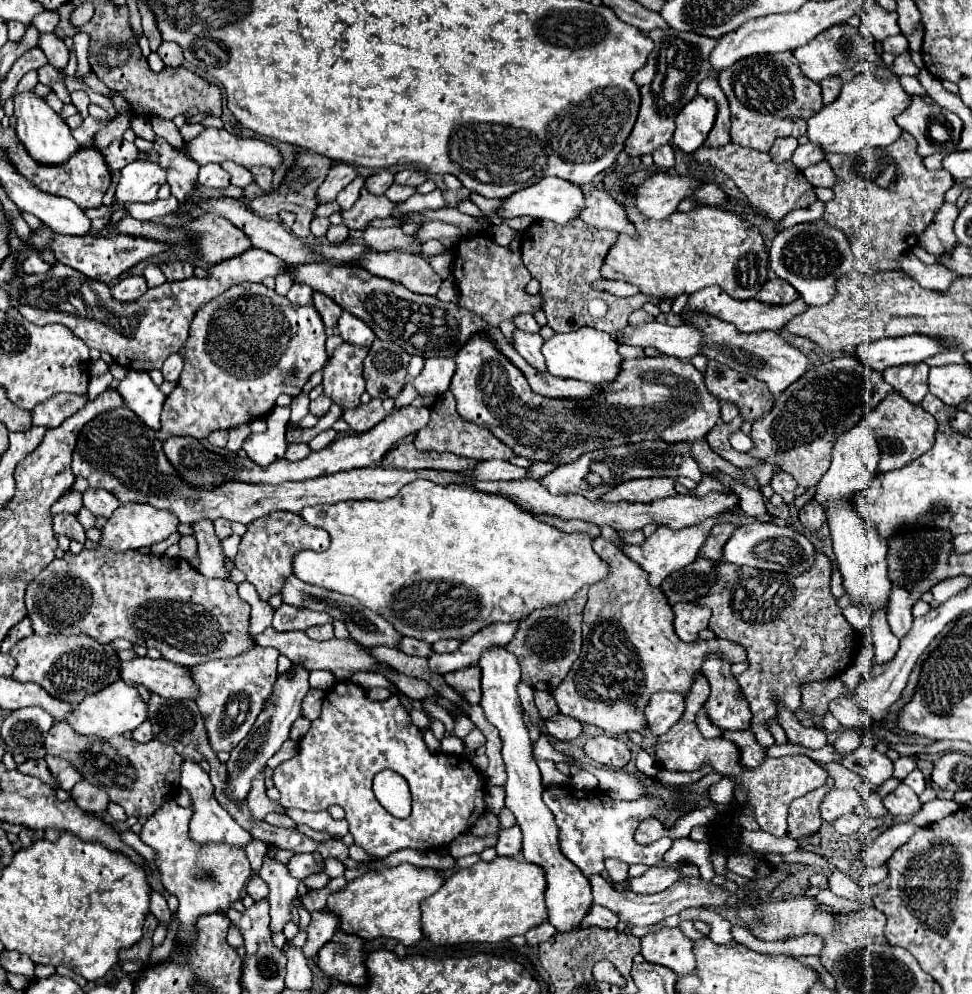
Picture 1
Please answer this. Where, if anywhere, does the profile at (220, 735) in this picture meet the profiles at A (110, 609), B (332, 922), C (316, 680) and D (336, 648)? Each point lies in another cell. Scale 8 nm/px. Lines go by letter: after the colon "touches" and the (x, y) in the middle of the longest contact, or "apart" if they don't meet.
A: touches (223, 658)
B: apart
C: apart
D: touches (270, 646)

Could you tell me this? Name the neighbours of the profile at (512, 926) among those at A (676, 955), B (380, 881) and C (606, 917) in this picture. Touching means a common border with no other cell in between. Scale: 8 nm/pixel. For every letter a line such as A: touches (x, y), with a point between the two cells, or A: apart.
A: apart
B: touches (422, 904)
C: apart

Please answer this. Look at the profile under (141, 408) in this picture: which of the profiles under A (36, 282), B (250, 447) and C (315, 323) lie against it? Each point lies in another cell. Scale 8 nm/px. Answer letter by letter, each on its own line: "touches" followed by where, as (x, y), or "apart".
A: touches (138, 370)
B: apart
C: touches (160, 413)

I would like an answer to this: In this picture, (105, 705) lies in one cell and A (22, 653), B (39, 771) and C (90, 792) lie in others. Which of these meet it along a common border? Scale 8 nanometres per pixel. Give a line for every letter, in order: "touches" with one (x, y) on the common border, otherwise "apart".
A: touches (96, 691)
B: apart
C: apart

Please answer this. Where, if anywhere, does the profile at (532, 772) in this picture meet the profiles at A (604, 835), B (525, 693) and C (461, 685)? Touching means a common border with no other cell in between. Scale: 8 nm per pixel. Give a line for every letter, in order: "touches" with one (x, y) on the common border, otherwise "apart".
A: touches (557, 837)
B: touches (519, 697)
C: touches (480, 683)

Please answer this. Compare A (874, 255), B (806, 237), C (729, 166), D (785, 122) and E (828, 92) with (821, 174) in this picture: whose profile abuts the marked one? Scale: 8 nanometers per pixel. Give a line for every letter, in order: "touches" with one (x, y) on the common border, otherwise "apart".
A: touches (833, 170)
B: apart
C: touches (806, 179)
D: apart
E: apart

